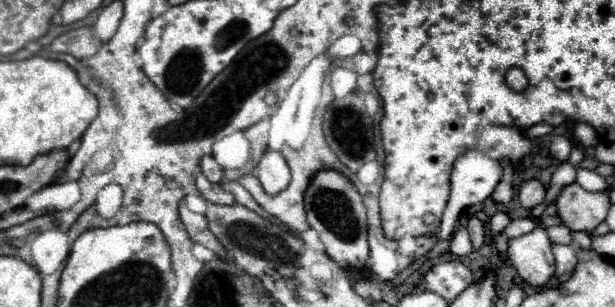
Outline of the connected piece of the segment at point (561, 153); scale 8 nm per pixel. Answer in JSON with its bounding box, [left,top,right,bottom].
[550,136,572,162]

